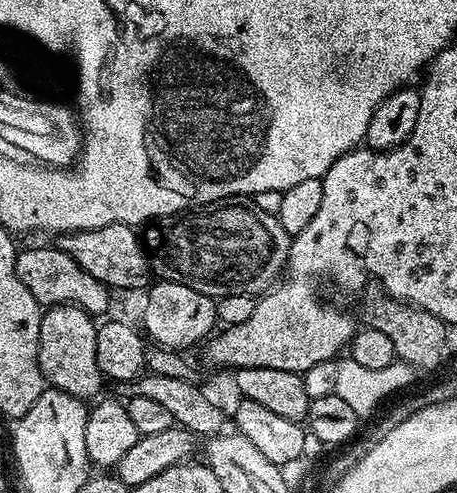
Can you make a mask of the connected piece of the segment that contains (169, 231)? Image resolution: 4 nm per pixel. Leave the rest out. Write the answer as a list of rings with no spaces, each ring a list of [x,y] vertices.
[[[221,203],[213,208],[217,209],[210,213],[186,211],[180,215],[160,218],[156,223],[150,224],[144,230],[146,233],[143,233],[150,270],[160,280],[187,283],[187,287],[203,291],[203,295],[214,299],[227,295],[268,293],[282,280],[289,264],[290,233],[283,231],[277,214],[259,211],[259,207],[252,203]]]

